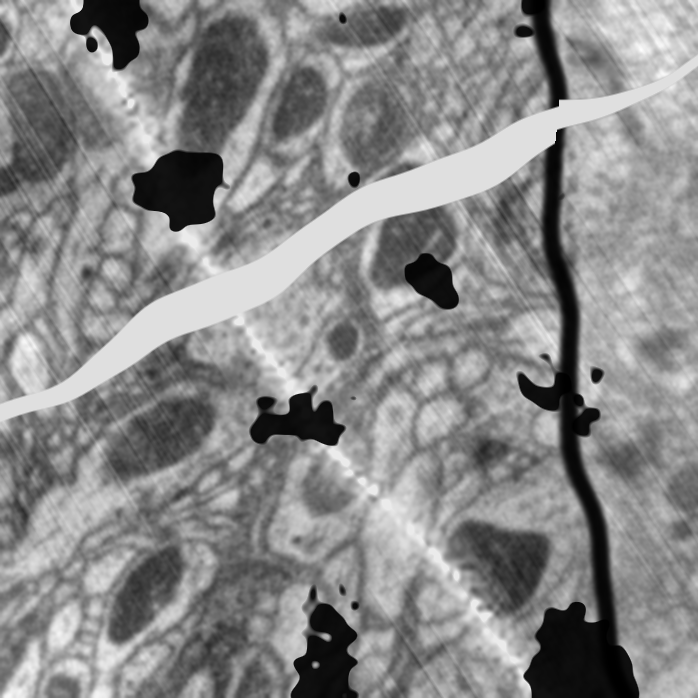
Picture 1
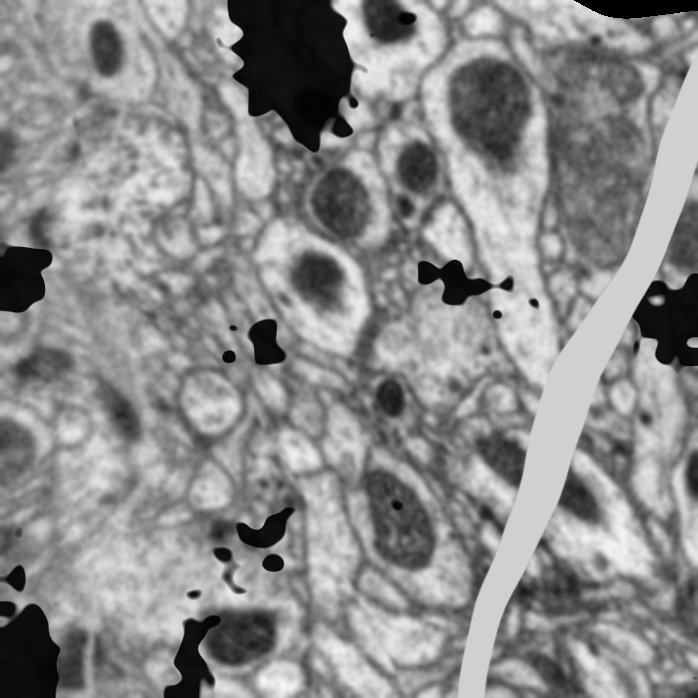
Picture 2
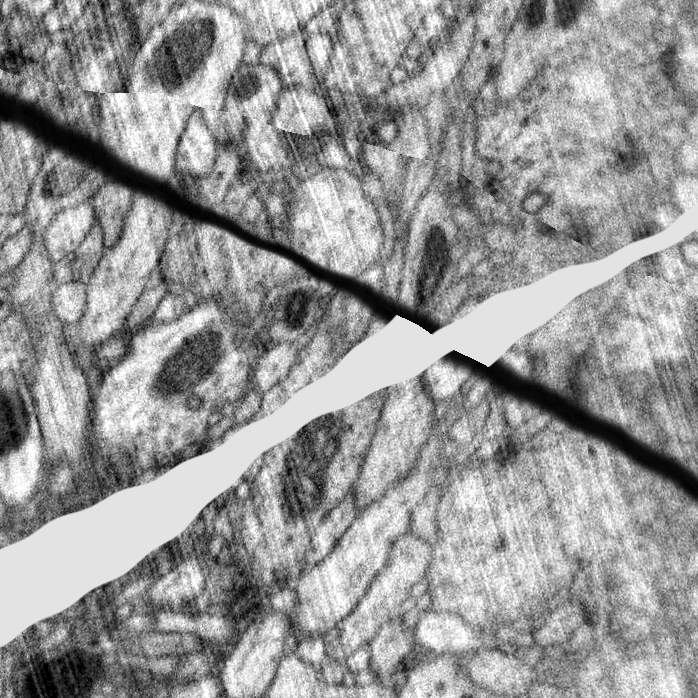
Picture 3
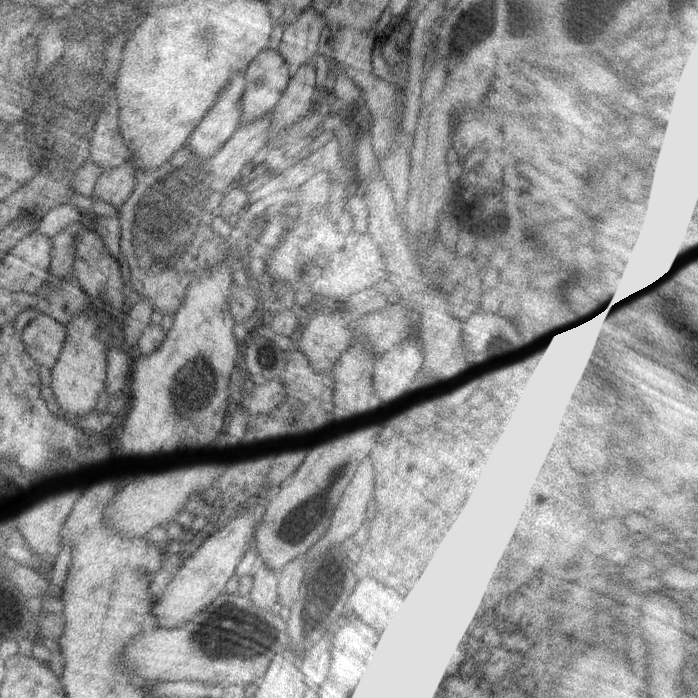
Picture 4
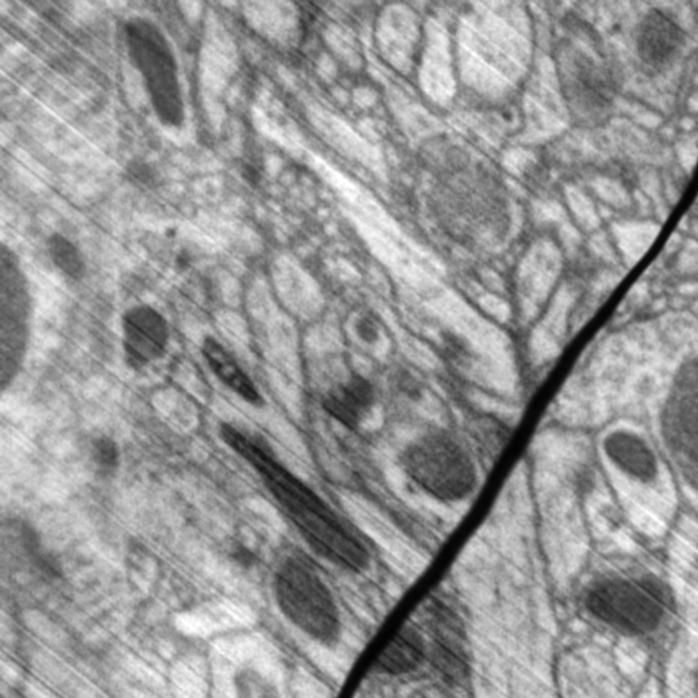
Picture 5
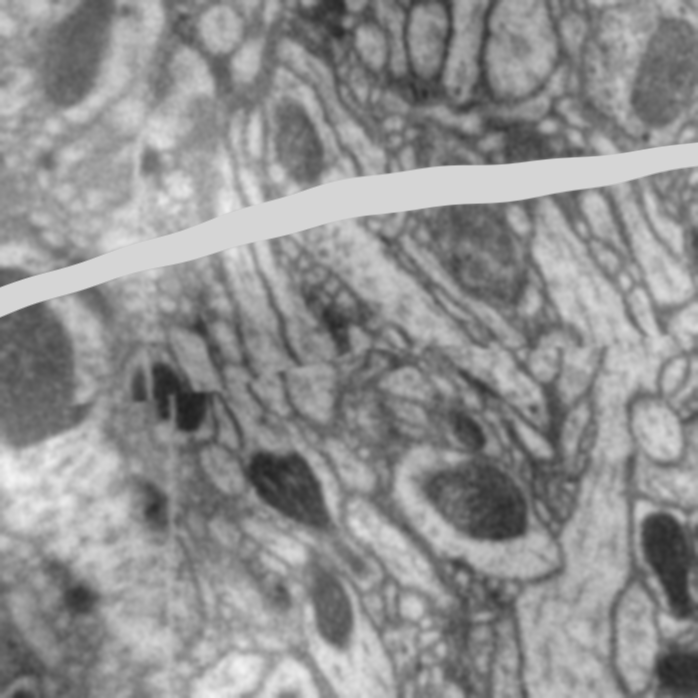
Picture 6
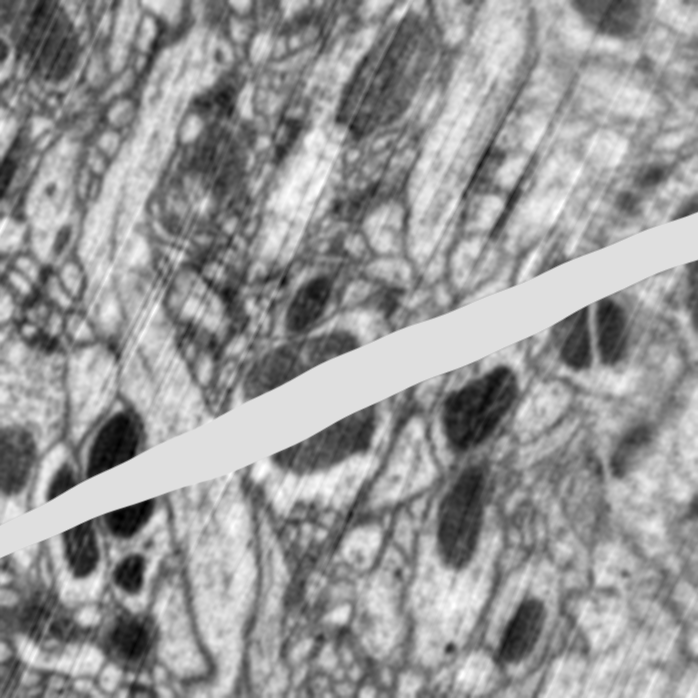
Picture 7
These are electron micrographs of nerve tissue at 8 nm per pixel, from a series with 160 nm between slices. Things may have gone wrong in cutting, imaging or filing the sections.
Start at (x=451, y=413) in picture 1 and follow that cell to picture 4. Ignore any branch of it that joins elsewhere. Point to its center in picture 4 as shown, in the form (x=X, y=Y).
(x=393, y=369)

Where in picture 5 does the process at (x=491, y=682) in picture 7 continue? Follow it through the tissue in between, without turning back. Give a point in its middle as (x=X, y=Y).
(x=310, y=689)

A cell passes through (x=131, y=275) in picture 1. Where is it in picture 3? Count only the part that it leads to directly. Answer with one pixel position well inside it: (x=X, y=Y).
(x=75, y=267)

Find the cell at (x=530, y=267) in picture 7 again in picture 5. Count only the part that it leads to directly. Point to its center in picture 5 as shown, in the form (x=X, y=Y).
(x=187, y=375)

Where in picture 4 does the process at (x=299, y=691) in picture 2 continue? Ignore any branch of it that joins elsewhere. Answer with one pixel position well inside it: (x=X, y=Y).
(x=376, y=608)

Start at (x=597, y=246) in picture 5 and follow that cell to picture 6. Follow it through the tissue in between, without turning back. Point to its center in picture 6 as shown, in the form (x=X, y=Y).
(x=640, y=301)

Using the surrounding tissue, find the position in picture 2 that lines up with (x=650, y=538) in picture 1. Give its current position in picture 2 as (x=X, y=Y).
(x=35, y=597)

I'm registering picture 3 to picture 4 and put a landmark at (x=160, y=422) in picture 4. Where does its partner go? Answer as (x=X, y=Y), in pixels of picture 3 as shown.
(x=176, y=378)

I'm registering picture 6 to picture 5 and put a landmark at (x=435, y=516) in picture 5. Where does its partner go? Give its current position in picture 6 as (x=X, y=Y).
(x=471, y=551)

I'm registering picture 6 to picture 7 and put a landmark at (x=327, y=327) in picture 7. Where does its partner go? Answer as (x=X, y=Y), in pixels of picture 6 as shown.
(x=434, y=437)

